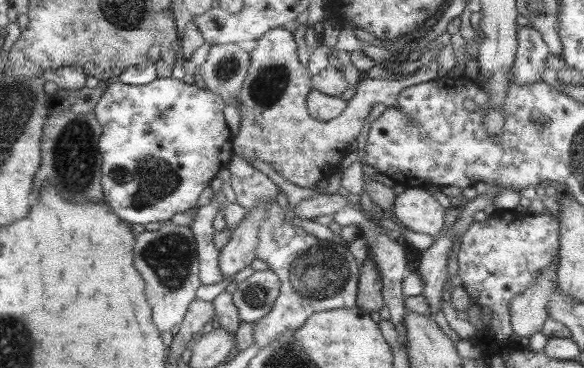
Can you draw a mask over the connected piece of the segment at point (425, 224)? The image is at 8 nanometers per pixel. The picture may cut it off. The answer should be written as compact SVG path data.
M405 187L403 192L395 195L388 214L395 215L398 228L423 232L432 237L443 226L443 206L439 206L421 187Z

